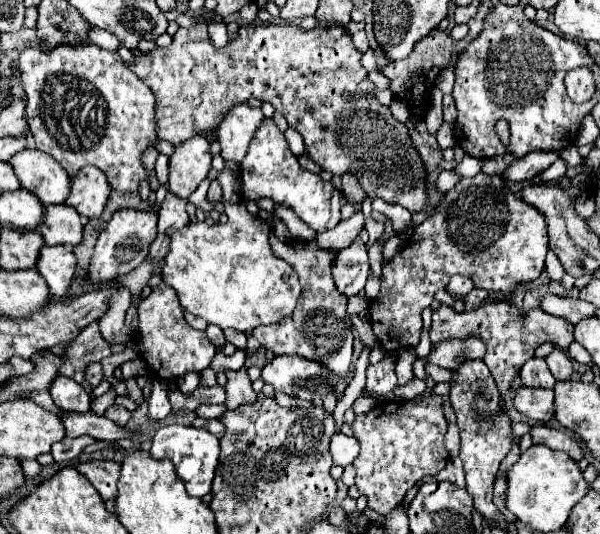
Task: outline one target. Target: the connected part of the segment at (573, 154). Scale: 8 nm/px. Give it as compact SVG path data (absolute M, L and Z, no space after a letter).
M571 145L562 150L560 156L564 159L568 167L575 167L583 161L576 145Z

